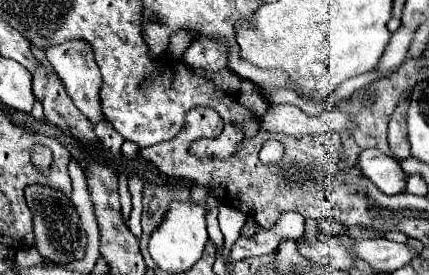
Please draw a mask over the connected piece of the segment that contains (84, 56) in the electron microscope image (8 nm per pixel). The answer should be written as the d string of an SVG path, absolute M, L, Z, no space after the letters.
M67 40L59 46L51 46L45 50L47 60L51 62L51 66L55 68L59 80L63 82L67 94L71 96L71 100L75 102L75 106L89 118L89 122L97 124L105 120L105 114L101 110L101 100L99 100L99 88L101 88L101 72L99 66L93 58L93 48L83 42L83 40Z

